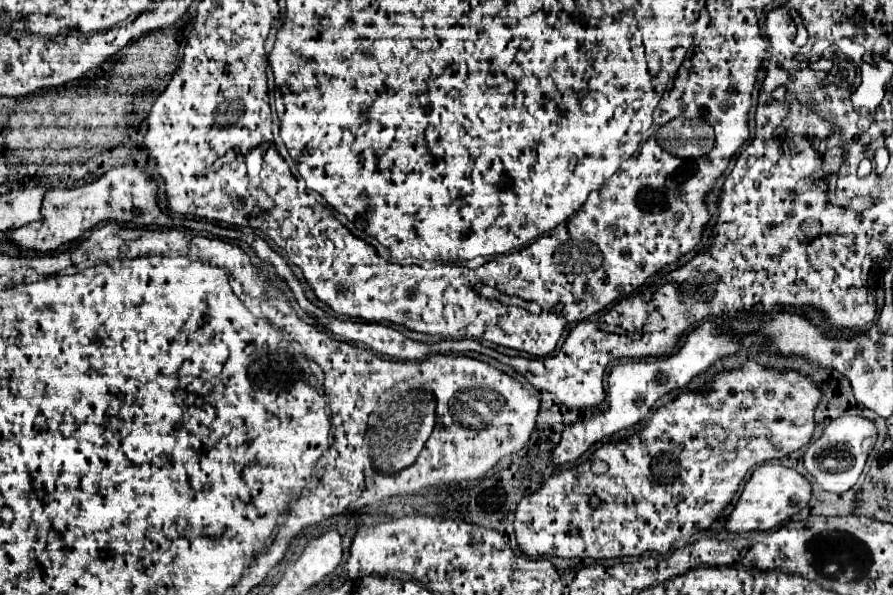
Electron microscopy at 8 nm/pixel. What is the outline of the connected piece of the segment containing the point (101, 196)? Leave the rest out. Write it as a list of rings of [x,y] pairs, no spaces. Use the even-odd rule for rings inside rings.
[[[136,165],[114,167],[106,171],[102,177],[86,183],[76,189],[52,189],[50,195],[42,201],[42,221],[28,223],[26,227],[14,229],[8,233],[10,241],[18,243],[26,249],[36,251],[54,251],[64,243],[78,239],[84,231],[92,229],[100,221],[112,219],[118,223],[136,223],[139,226],[158,225],[158,227],[180,227],[180,219],[162,213],[158,205],[158,181],[144,169]],[[126,191],[134,193],[132,197]],[[138,193],[138,197],[136,197]]]

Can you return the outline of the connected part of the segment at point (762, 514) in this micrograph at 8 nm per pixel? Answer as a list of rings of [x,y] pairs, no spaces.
[[[762,465],[758,467],[750,481],[744,485],[744,491],[734,505],[734,511],[726,519],[726,531],[730,533],[746,533],[746,531],[768,531],[796,515],[810,501],[810,483],[794,469],[782,465]]]

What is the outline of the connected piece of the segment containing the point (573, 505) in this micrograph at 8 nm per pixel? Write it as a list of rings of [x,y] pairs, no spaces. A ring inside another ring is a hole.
[[[746,363],[742,369],[738,371],[724,371],[714,383],[712,383],[712,393],[706,395],[698,395],[698,393],[684,393],[680,395],[678,399],[674,399],[672,403],[656,409],[656,413],[650,417],[650,421],[646,423],[644,431],[640,435],[634,435],[630,439],[624,439],[622,443],[608,443],[600,449],[594,451],[594,457],[608,463],[610,465],[610,471],[606,471],[604,475],[594,475],[590,471],[590,461],[586,463],[580,463],[576,467],[570,467],[570,469],[564,469],[556,475],[552,475],[544,487],[522,499],[516,507],[516,519],[514,519],[514,531],[516,531],[516,541],[518,541],[518,547],[524,555],[528,557],[580,557],[580,559],[586,559],[586,557],[592,557],[592,559],[612,559],[612,557],[626,557],[626,555],[642,555],[644,551],[656,551],[656,553],[668,553],[670,545],[674,541],[680,541],[680,539],[688,539],[690,535],[694,535],[696,531],[702,531],[702,529],[708,529],[714,519],[722,513],[722,509],[732,501],[734,493],[738,491],[738,485],[742,481],[742,477],[746,475],[746,471],[752,467],[752,465],[758,465],[758,463],[764,463],[764,461],[770,461],[770,459],[780,459],[804,445],[808,445],[812,433],[814,433],[814,407],[818,405],[820,401],[820,387],[810,379],[810,377],[800,377],[796,371],[774,371],[774,369],[764,369],[762,365],[758,363]],[[724,443],[730,443],[730,447],[736,451],[736,459],[732,461],[726,461],[724,459]]]

